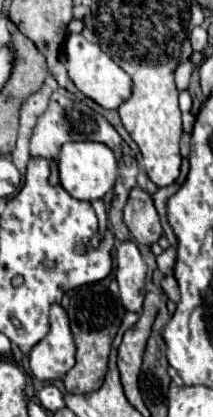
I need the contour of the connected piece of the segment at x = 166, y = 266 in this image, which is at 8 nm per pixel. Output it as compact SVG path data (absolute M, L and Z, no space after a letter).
M168 247L160 257L156 257L156 263L158 263L158 269L162 273L172 275L172 269L174 269L174 263L176 263L176 249Z

